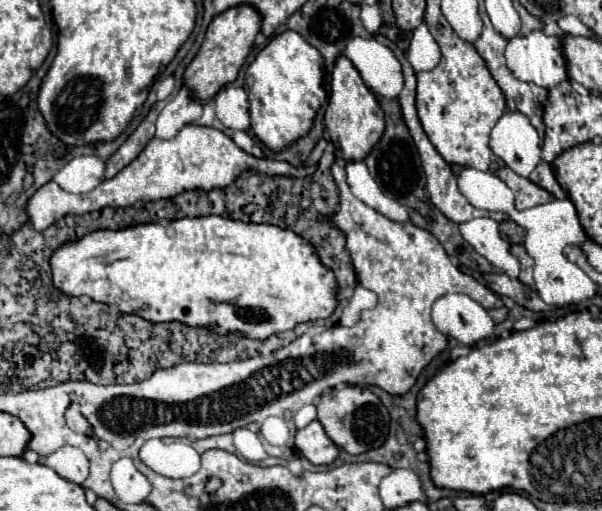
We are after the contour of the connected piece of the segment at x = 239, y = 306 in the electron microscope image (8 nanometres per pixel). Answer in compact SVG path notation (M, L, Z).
M216 215L144 223L120 231L100 229L56 249L52 279L56 289L66 295L86 295L154 323L180 321L190 327L214 327L216 333L238 331L252 339L266 339L302 321L326 319L336 309L334 273L322 265L316 249L306 239L276 225L242 223Z

